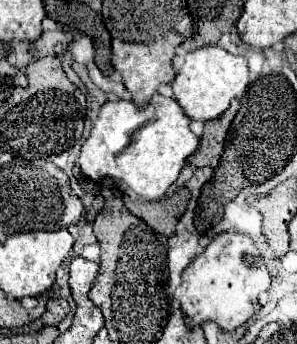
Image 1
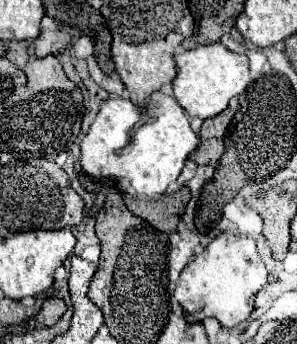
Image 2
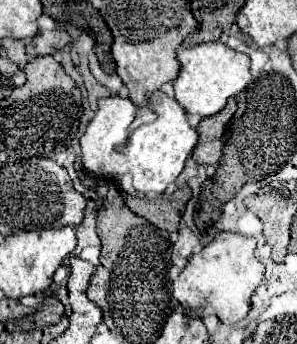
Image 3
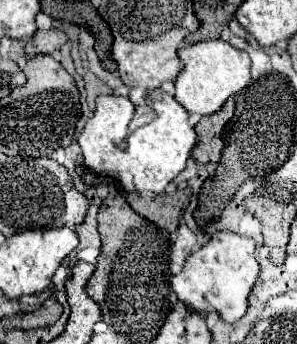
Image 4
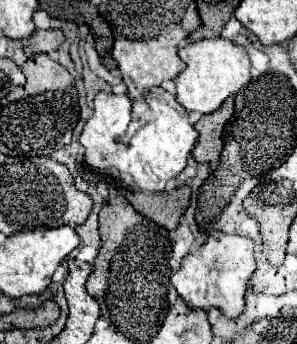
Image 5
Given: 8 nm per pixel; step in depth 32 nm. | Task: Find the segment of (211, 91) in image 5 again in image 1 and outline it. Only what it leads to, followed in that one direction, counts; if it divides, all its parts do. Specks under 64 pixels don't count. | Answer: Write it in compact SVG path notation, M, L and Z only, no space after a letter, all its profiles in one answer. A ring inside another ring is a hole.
M204 46L186 56L174 56L172 66L176 76L172 80L172 90L176 94L178 104L184 108L186 116L192 120L214 120L224 114L234 98L240 98L250 84L248 80L248 64L244 56L234 56L220 46Z

